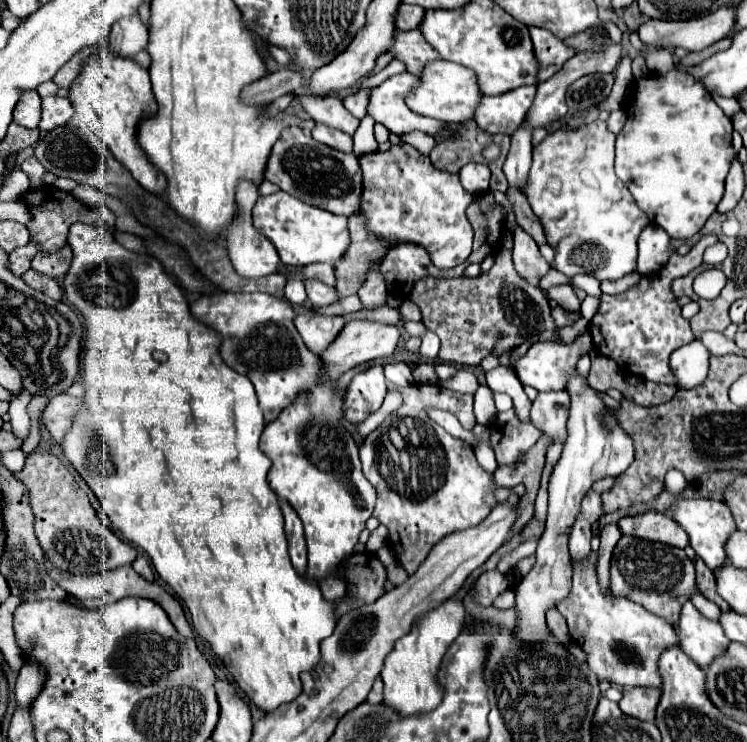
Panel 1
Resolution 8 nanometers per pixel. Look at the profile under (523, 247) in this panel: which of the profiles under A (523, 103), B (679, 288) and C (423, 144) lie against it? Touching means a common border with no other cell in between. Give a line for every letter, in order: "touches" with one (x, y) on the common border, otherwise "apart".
A: apart
B: apart
C: apart

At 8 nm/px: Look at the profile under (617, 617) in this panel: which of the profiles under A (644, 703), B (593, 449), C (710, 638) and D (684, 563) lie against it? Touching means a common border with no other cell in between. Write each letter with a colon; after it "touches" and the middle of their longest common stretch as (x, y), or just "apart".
A: touches (640, 685)
B: touches (571, 582)
C: touches (677, 635)
D: touches (643, 607)

